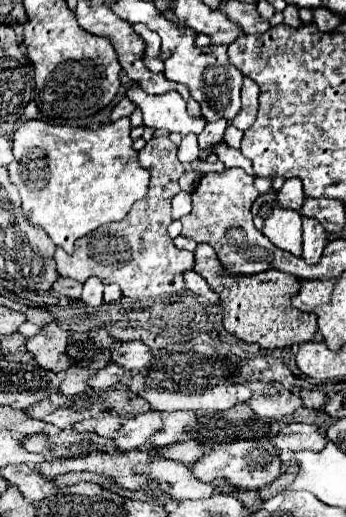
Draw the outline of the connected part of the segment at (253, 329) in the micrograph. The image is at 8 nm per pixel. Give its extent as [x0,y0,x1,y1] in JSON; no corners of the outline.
[194,245,318,349]

